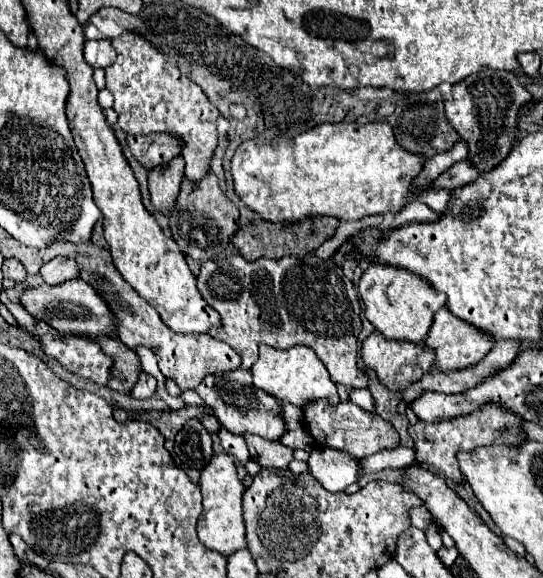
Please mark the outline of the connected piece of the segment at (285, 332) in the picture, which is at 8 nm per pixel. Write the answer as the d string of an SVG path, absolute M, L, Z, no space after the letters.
M239 254L229 256L225 260L207 260L201 266L197 276L197 288L203 300L213 306L223 320L221 330L213 330L213 338L227 342L243 360L243 368L253 366L257 360L257 346L269 344L275 348L291 348L297 344L305 344L315 350L315 354L325 362L333 382L349 384L353 388L365 388L367 378L357 370L357 336L361 332L361 308L359 298L353 288L353 282L343 274L333 270L329 260L321 260L315 254L307 254L305 258L285 256L281 260L261 258L255 262L245 262Z

